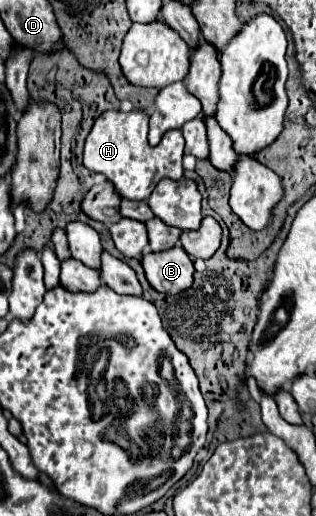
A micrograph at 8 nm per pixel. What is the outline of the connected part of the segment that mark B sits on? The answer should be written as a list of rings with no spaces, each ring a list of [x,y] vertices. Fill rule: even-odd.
[[[180,247],[144,255],[142,267],[148,283],[158,293],[178,295],[188,287],[192,287],[194,265],[192,265],[192,259],[186,255],[186,251],[182,251]]]

